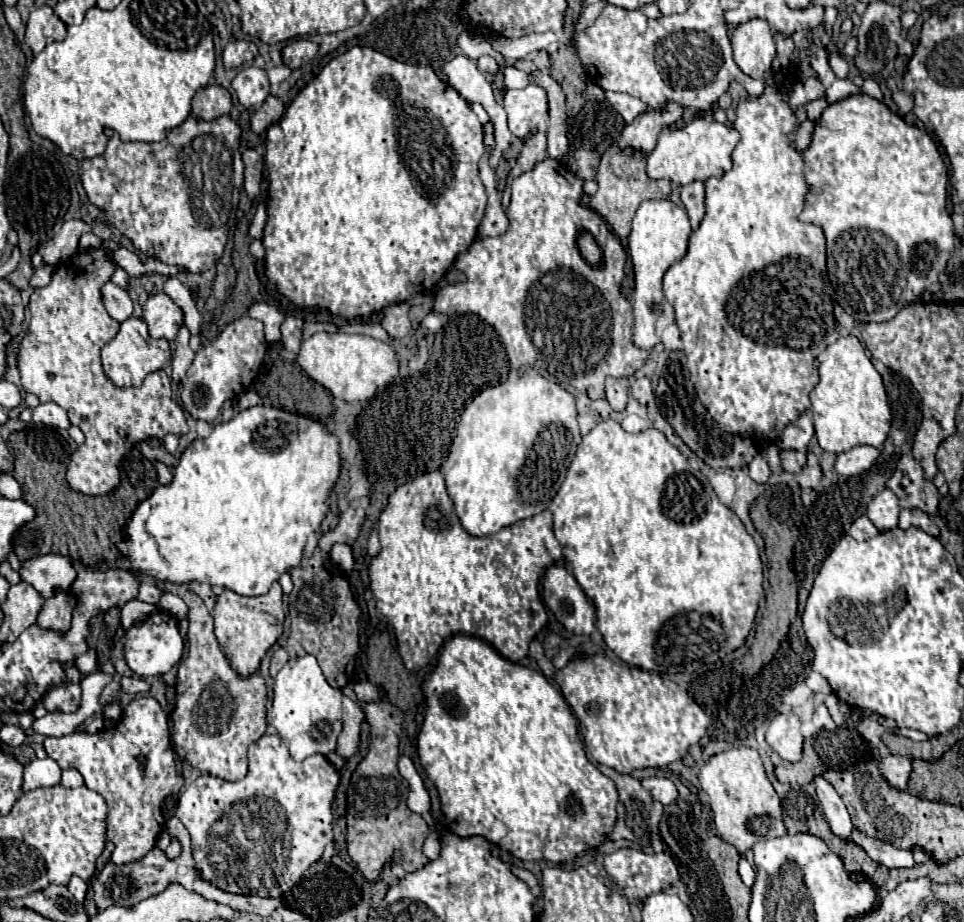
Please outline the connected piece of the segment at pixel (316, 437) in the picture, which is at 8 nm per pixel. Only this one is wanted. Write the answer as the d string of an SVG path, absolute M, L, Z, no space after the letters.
M251 407L247 411L237 413L231 421L215 425L213 433L207 439L195 439L181 455L179 465L173 469L173 481L167 487L157 487L151 497L147 497L137 511L133 513L131 521L125 527L127 539L121 541L117 547L119 551L133 561L133 567L143 571L145 575L151 575L161 581L171 583L187 583L187 581L201 581L219 585L225 589L231 589L239 595L265 595L275 579L279 579L283 573L287 573L291 567L297 567L301 563L303 545L307 543L307 537L317 533L321 527L321 521L329 513L329 495L337 485L341 473L341 457L339 457L339 437L329 433L325 423L319 419L311 419L299 413L289 413L277 407Z

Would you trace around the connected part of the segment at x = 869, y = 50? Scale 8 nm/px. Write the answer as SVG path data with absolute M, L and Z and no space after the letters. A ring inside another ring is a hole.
M885 1L869 3L863 13L857 39L857 67L865 73L879 73L883 61L897 55L897 45L901 39L901 7Z

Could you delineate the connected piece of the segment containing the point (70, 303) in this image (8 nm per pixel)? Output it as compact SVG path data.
M107 239L99 247L91 247L85 251L75 253L73 257L61 261L51 277L51 283L43 289L35 289L29 299L29 329L19 345L19 371L21 371L21 385L27 393L35 393L41 403L53 401L59 407L63 407L69 415L71 425L77 425L83 435L85 443L77 447L77 451L71 455L69 467L67 467L67 483L71 489L83 493L83 495L109 495L113 489L119 487L119 463L121 459L141 441L155 437L163 441L167 433L173 433L177 437L189 433L189 425L185 419L183 409L173 401L171 391L171 379L165 371L151 373L141 387L127 387L119 389L115 387L103 373L101 367L101 349L117 335L119 321L109 317L105 311L105 305L101 303L101 287L111 281L111 275L117 269L115 259L111 257L111 251L117 251L121 245Z

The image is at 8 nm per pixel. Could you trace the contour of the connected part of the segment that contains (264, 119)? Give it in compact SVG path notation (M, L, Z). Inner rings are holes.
M269 95L269 99L265 99L263 107L251 115L251 129L255 133L263 133L267 127L271 127L273 123L277 123L283 117L283 111L285 111L285 105L277 97Z

